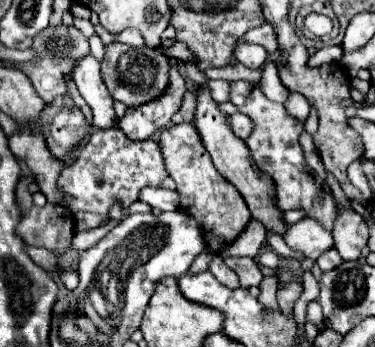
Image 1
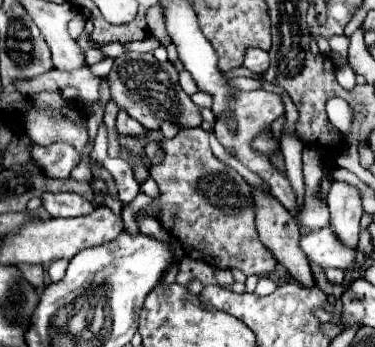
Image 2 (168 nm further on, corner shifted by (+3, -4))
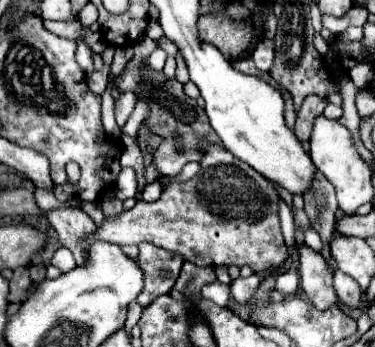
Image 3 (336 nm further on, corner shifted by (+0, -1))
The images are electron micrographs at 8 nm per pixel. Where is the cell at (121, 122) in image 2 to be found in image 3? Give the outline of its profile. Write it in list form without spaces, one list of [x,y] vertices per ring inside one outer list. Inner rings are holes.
[[[130,91],[120,93],[120,97],[116,99],[116,123],[118,123],[118,127],[124,127],[126,119],[134,111],[134,105],[136,105],[136,95],[134,93],[130,93]]]

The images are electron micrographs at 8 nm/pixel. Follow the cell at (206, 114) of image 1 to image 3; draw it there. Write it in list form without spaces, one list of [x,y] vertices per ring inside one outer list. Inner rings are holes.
[[[306,245],[296,247],[300,251],[300,287],[306,297],[316,305],[316,309],[324,311],[338,303],[336,289],[332,285],[332,269],[324,261],[324,257],[312,251]]]

